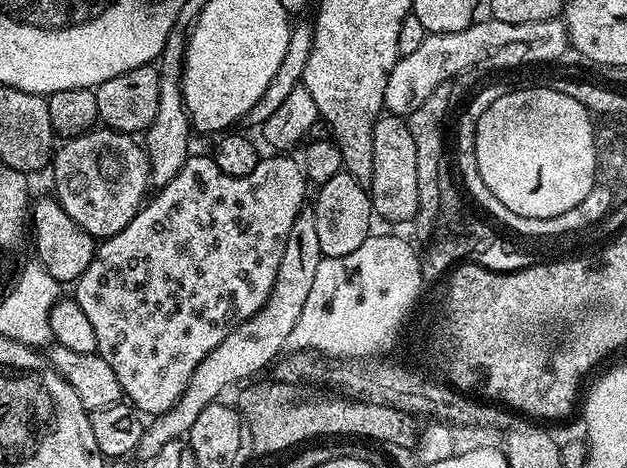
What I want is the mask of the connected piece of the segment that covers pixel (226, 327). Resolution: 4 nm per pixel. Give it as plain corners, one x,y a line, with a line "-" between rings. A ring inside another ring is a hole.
192,154
184,162
184,166
180,166
180,174
176,174
176,178
172,178
167,185
159,187
156,192
158,196
151,195
143,203
142,209
134,215
132,222
128,222
128,226
120,230
120,234
105,237
97,245
88,270
84,270
84,274
73,285
72,298
80,306
80,310
84,310
88,322
92,322
92,330
96,333
97,355
102,356
104,362
108,362
108,366
112,366
112,371
116,373
122,387
123,397
137,408
139,413
153,418
172,410
172,406
176,406
176,402
184,394
196,366
200,366
200,362
204,362
204,358
208,358
208,354
212,354
212,350
220,346
220,342
227,332
231,331
235,321
241,322
249,316
256,315
266,305
272,286
276,282
276,274
280,270
280,260
288,240
289,227
305,205
306,186
308,187
308,179
302,164
296,158
294,160
288,156
263,157
250,174
234,176
218,170
213,155

